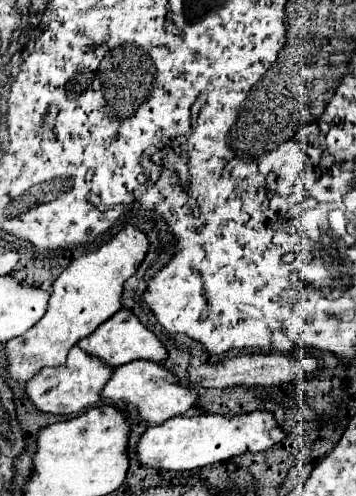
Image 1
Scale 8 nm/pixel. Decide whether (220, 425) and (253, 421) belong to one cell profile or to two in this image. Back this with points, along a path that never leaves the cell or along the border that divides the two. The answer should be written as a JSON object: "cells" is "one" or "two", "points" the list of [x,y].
{"cells":"one","points":[[232,424]]}

